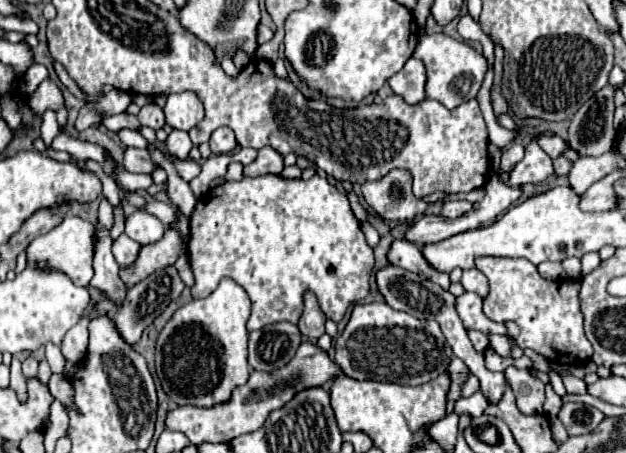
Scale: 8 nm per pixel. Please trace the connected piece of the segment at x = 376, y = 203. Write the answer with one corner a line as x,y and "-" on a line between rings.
394,168
378,180
364,182
362,196
376,214
396,222
412,222
430,206
430,202
412,194
412,176
402,168

